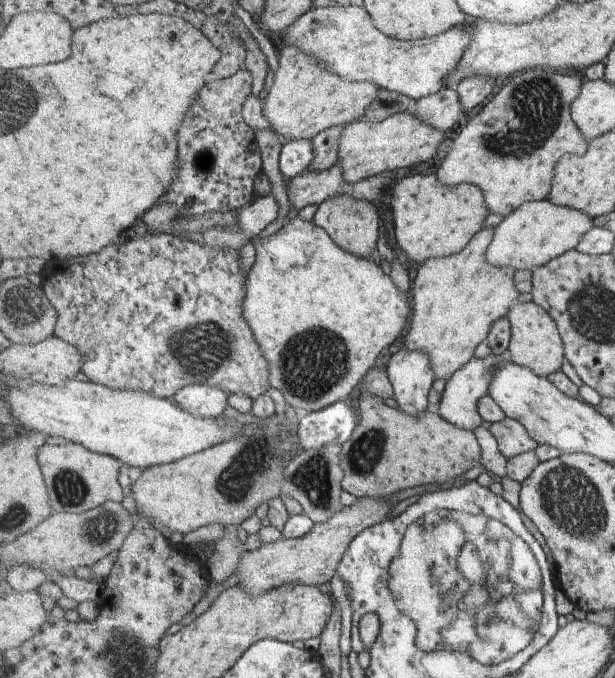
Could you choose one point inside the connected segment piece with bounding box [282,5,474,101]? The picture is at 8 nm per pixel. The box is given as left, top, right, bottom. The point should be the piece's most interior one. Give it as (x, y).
(345, 37)

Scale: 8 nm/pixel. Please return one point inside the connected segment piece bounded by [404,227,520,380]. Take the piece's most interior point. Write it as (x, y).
(457, 299)

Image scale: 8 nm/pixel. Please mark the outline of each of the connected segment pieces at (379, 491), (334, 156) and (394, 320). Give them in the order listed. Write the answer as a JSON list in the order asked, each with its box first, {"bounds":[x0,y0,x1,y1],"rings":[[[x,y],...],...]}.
[{"bounds":[341,393,482,499],"rings":[[[363,393],[359,398],[360,421],[351,438],[342,446],[341,460],[346,475],[342,488],[360,499],[361,497],[390,497],[395,492],[415,488],[421,484],[447,482],[463,476],[467,470],[479,465],[482,459],[482,446],[476,431],[461,428],[449,422],[439,412],[425,410],[416,415],[409,414],[377,395]]]},{"bounds":[310,124,352,170],"rings":[[[352,124],[339,125],[338,127],[327,129],[312,139],[316,157],[310,170],[325,170],[338,162],[340,158],[340,142],[342,141],[344,130],[349,125]]]},{"bounds":[244,217,411,412],"rings":[[[295,217],[277,234],[257,237],[255,249],[256,259],[246,280],[244,315],[270,362],[272,387],[283,394],[291,407],[310,412],[353,397],[353,390],[361,388],[361,382],[376,366],[381,352],[407,328],[411,314],[409,294],[401,292],[375,260],[347,252],[336,244],[326,228],[313,220]]]}]

